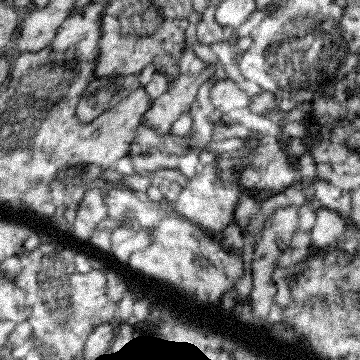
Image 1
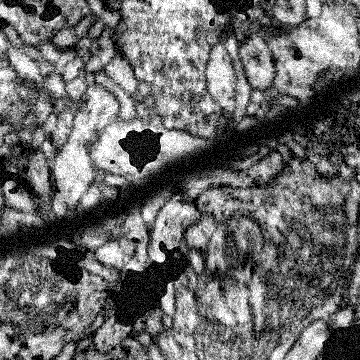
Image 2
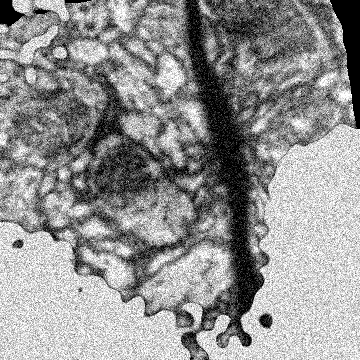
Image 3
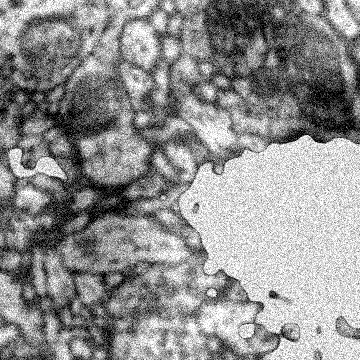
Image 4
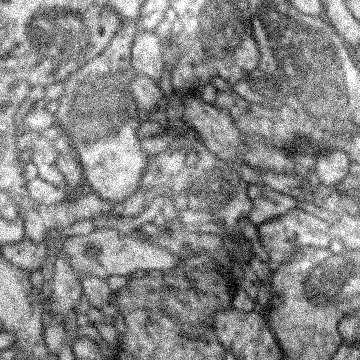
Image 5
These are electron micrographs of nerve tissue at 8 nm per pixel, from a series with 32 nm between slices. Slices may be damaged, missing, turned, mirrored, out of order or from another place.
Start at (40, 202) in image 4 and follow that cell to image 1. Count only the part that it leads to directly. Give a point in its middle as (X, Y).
(329, 226)

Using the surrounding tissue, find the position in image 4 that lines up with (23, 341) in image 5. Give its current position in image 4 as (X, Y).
(24, 335)

